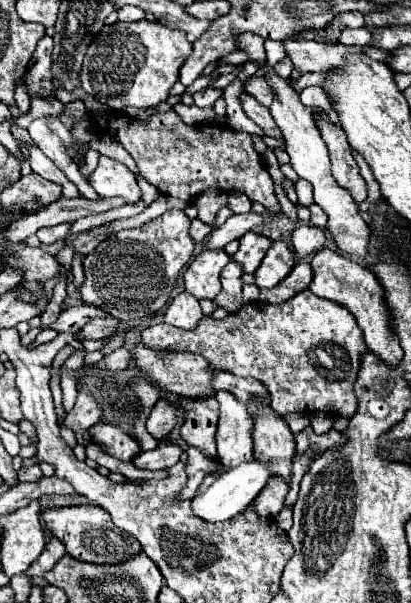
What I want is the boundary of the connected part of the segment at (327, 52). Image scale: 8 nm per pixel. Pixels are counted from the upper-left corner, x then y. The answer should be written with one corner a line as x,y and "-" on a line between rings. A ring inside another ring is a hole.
285,40
287,56
291,58
297,70
305,72
327,72
333,68
341,68
345,64
345,52
349,50
345,44
321,44
315,40

